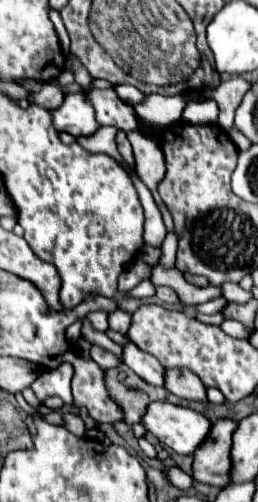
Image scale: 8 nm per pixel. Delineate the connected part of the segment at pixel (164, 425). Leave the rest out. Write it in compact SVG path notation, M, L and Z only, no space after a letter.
M170 401L150 403L144 415L144 425L158 437L158 441L174 449L178 455L194 455L212 427L210 419L202 413L190 407L172 405Z

